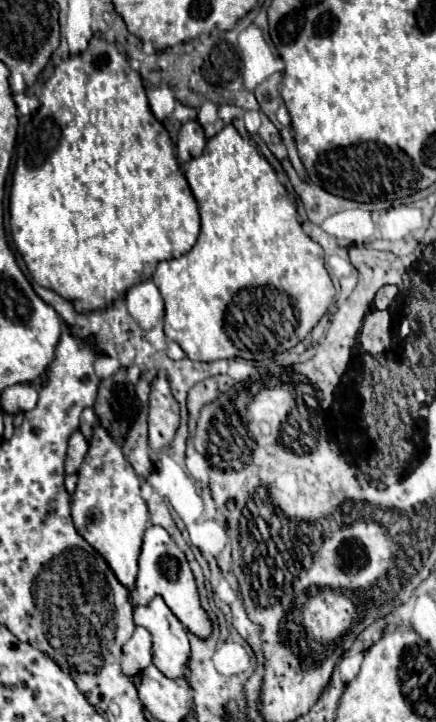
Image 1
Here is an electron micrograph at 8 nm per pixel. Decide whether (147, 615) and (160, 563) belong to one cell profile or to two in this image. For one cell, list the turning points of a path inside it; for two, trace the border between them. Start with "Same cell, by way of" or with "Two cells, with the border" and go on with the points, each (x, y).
Two cells, with the border (135, 605), (148, 605), (152, 598), (162, 597), (168, 608), (172, 610), (174, 616), (180, 620), (181, 625), (184, 625), (187, 631)

